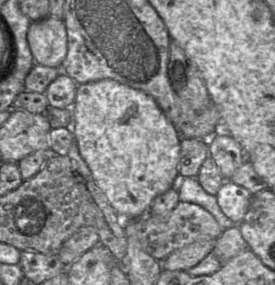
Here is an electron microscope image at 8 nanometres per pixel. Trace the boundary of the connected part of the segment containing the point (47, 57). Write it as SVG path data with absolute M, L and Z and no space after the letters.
M48 16L31 22L27 41L34 64L61 68L67 55L67 32L64 21Z

